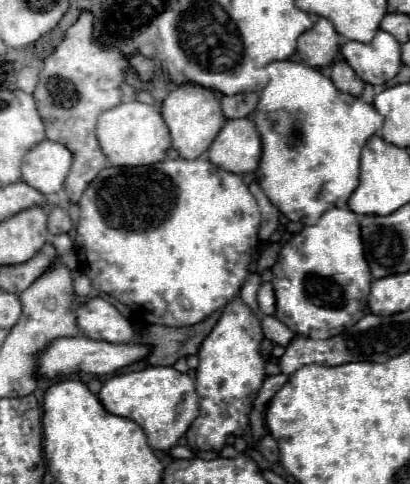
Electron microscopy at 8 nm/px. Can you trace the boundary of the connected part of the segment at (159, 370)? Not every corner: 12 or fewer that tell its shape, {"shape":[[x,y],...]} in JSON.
{"shape":[[173,367],[113,375],[99,399],[169,451],[199,415]]}

